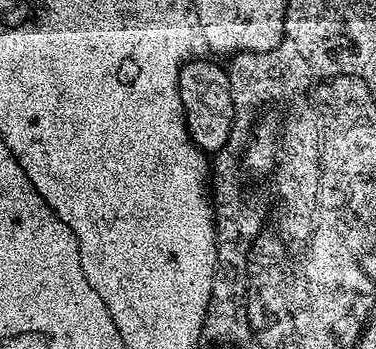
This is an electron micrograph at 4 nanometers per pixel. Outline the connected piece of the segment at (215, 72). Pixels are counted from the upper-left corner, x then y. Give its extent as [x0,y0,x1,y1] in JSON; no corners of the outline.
[179,58,236,154]

